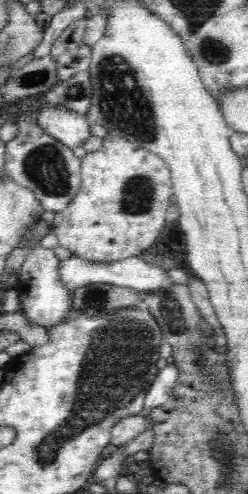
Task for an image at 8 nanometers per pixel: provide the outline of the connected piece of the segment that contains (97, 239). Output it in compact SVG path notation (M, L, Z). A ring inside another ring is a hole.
M108 133L103 138L102 146L100 150L96 152L86 153L86 156L81 160L81 186L77 190L75 198L68 202L67 206L63 208L62 211L58 211L51 223L51 232L58 238L58 244L70 253L72 256L83 258L92 262L116 262L121 261L122 259L127 259L130 257L140 256L145 250L148 250L156 240L158 240L160 232L164 230L166 223L169 220L168 212L166 208L172 204L170 198L172 198L172 182L171 174L168 165L162 161L157 154L146 150L140 145L135 145L129 140L126 140L124 137L116 136L112 133Z

